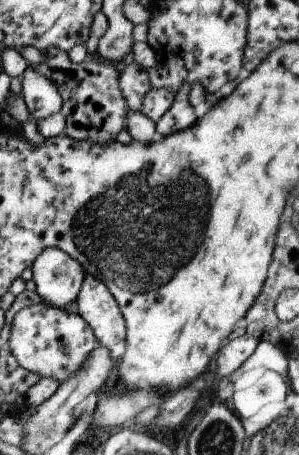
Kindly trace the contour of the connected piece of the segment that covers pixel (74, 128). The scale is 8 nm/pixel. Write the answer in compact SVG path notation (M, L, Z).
M54 47L47 48L43 53L46 60L31 66L53 82L59 92L62 101L59 113L63 116L65 126L61 135L77 141L87 140L99 147L115 141L117 134L126 129L128 116L128 107L118 86L120 65L108 63L95 56L86 58L80 64L73 64L67 52Z

